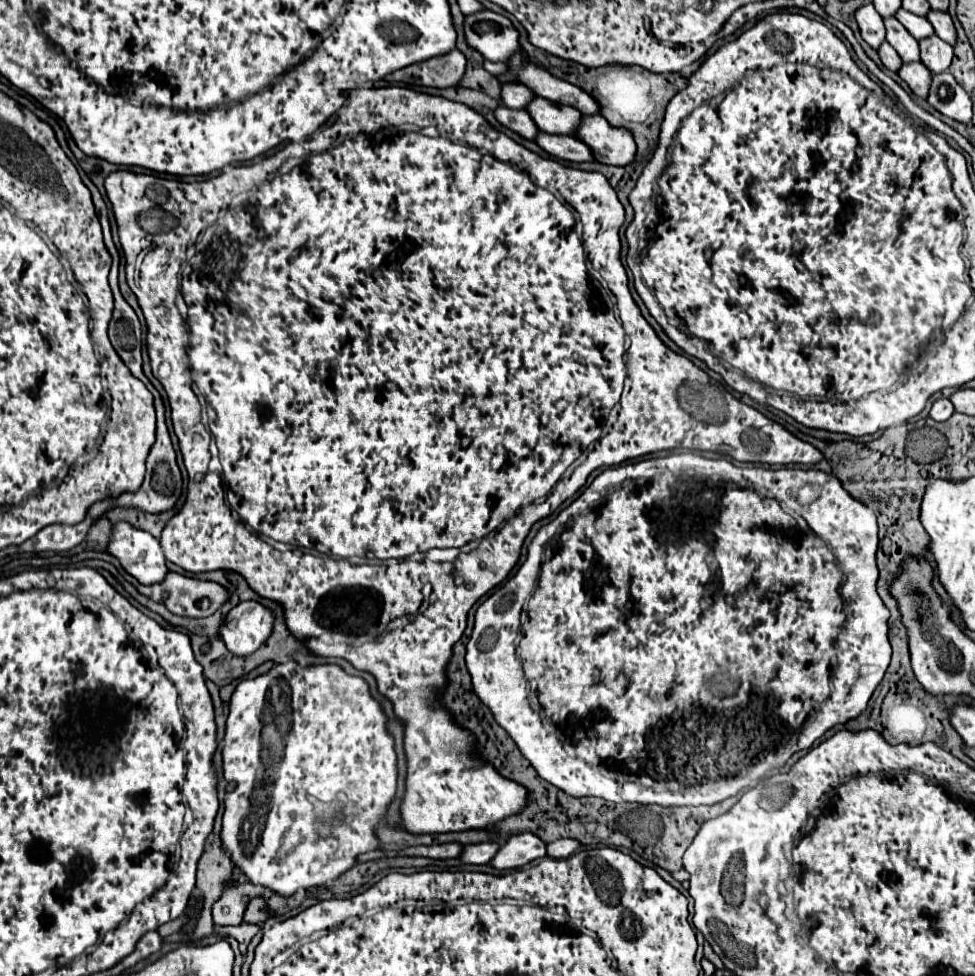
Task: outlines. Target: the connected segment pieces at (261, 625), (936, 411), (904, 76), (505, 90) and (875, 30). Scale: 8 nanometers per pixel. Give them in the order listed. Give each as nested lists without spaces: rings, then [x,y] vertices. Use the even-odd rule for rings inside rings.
[[[244,601],[228,611],[218,637],[234,655],[250,655],[268,639],[272,621],[274,617],[266,607],[256,601]]]
[[[938,399],[938,401],[934,401],[934,405],[932,405],[932,409],[930,409],[930,417],[932,417],[934,421],[946,421],[952,413],[954,413],[954,407],[952,407],[952,403],[950,403],[948,399]]]
[[[902,63],[898,69],[898,75],[902,81],[906,81],[910,85],[910,89],[914,91],[914,95],[918,97],[926,97],[928,95],[928,79],[930,79],[930,71],[920,63]]]
[[[502,85],[500,101],[510,109],[524,109],[534,95],[528,93],[528,87],[522,85]]]
[[[866,3],[862,5],[858,11],[856,11],[856,21],[858,21],[858,27],[862,31],[862,39],[872,47],[872,49],[878,49],[880,43],[884,41],[884,21],[882,17],[878,15],[878,11],[874,9],[872,3]]]

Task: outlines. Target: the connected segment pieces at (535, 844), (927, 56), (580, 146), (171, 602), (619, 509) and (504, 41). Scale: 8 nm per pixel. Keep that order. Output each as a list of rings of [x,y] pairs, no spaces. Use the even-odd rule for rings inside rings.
[[[524,833],[506,839],[506,843],[500,845],[498,853],[490,859],[490,865],[498,871],[506,871],[524,867],[526,863],[540,857],[546,857],[546,843],[532,833]]]
[[[936,35],[924,37],[918,41],[920,43],[920,61],[932,71],[932,73],[940,73],[946,71],[952,63],[952,45],[948,45],[946,41],[942,41]]]
[[[538,133],[534,137],[536,145],[542,147],[548,155],[562,159],[562,161],[574,161],[574,163],[582,163],[582,161],[592,161],[592,153],[588,153],[588,147],[584,147],[584,143],[580,143],[576,137],[572,135],[548,135],[548,133]]]
[[[168,571],[162,583],[142,585],[134,577],[128,581],[152,601],[162,601],[168,611],[184,617],[208,617],[228,599],[228,591],[212,581],[198,581]]]
[[[674,453],[602,471],[574,503],[538,531],[528,547],[528,559],[518,569],[516,577],[508,579],[502,589],[494,591],[476,611],[476,623],[466,651],[466,669],[472,677],[474,693],[490,707],[490,711],[494,711],[496,723],[506,729],[538,775],[572,797],[598,797],[612,803],[656,803],[664,807],[720,803],[734,797],[740,789],[754,785],[768,773],[768,769],[784,767],[796,751],[810,749],[816,739],[834,725],[844,725],[846,721],[856,719],[866,709],[868,699],[882,681],[890,663],[892,649],[888,643],[886,623],[890,613],[876,593],[878,523],[872,509],[850,497],[832,473],[816,469],[740,469],[722,459],[708,459],[708,467],[720,471],[720,475],[712,475],[712,471],[700,471],[704,459],[706,457],[698,457],[696,453]],[[798,489],[796,498],[804,507],[796,507],[796,511],[800,511],[804,519],[792,509],[786,509],[792,507],[792,497],[788,493],[796,493]],[[716,493],[722,493],[718,519]]]
[[[488,9],[464,17],[466,43],[488,61],[506,61],[520,49],[518,31],[504,15]]]

